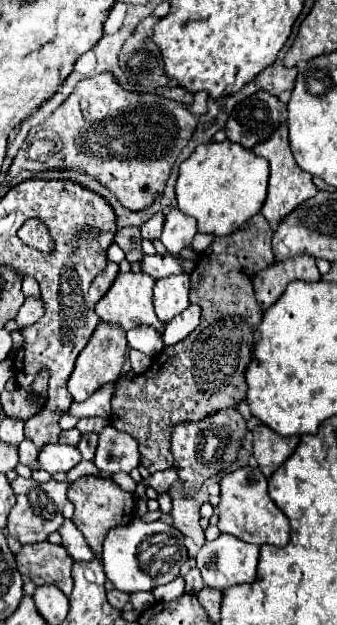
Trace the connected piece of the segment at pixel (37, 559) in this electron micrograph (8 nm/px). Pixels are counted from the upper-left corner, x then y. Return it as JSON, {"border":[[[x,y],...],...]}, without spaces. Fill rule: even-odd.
{"border":[[[26,544],[16,554],[16,562],[20,568],[20,574],[30,576],[30,580],[38,586],[42,584],[54,584],[58,586],[66,596],[72,592],[72,566],[74,558],[68,554],[68,550],[62,544]]]}

